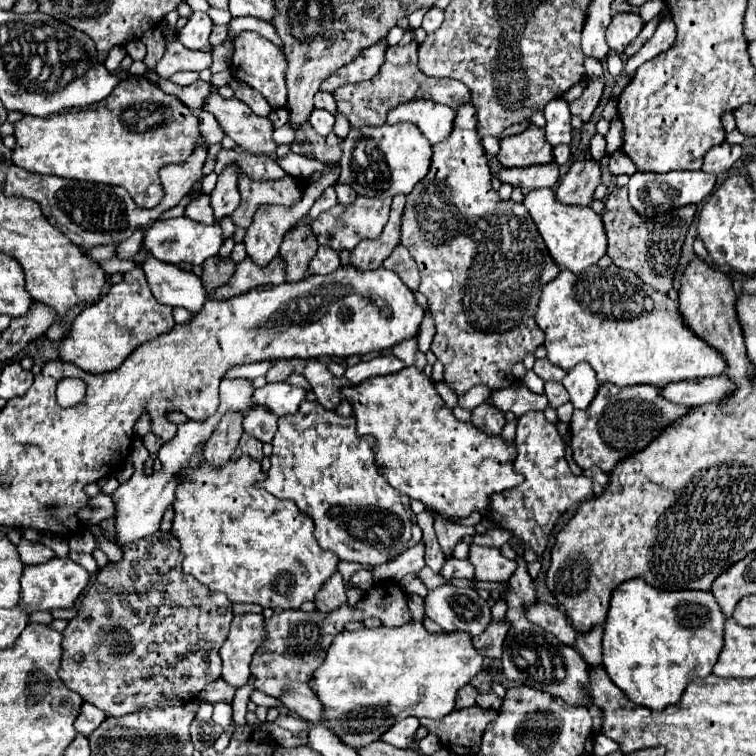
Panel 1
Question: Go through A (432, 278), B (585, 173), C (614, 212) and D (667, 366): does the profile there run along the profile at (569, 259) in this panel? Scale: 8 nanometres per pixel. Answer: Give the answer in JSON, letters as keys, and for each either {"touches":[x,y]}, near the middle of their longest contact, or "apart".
{"A":{"touches":[541,236]},"B":{"touches":[566,204]},"C":{"touches":[605,233]},"D":{"touches":[577,272]}}

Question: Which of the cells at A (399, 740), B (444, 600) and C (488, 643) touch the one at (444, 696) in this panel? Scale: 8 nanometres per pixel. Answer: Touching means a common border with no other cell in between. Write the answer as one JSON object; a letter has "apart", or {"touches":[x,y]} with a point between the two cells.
{"A":{"touches":[397,720]},"B":{"touches":[459,631]},"C":{"touches":[476,649]}}

